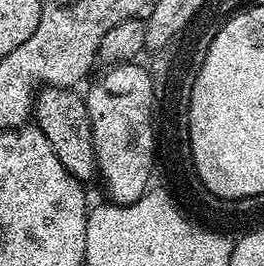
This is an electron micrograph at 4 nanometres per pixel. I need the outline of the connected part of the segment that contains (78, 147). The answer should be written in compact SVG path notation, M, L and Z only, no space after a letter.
M46 85L36 94L32 112L35 114L37 128L43 131L43 135L47 135L47 143L55 147L55 155L59 155L59 163L67 167L69 174L82 183L88 183L92 177L94 180L97 173L97 160L93 150L91 123L84 96L80 92L77 94L77 91L72 88Z

